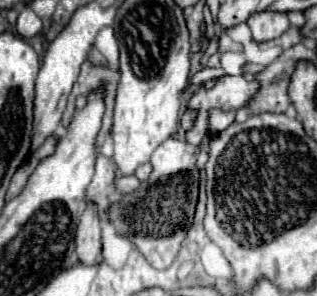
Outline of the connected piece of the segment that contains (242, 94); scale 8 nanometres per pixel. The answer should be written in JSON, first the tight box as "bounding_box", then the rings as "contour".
{"bounding_box":[185,74,261,146],"contour":[[[225,74],[219,76],[215,86],[205,88],[201,86],[195,90],[195,94],[187,100],[187,108],[197,112],[197,118],[191,126],[191,130],[185,132],[185,140],[193,146],[197,146],[203,136],[209,130],[209,110],[219,108],[219,110],[239,110],[247,106],[253,96],[259,92],[261,82],[257,76],[247,76],[247,74]]]}

